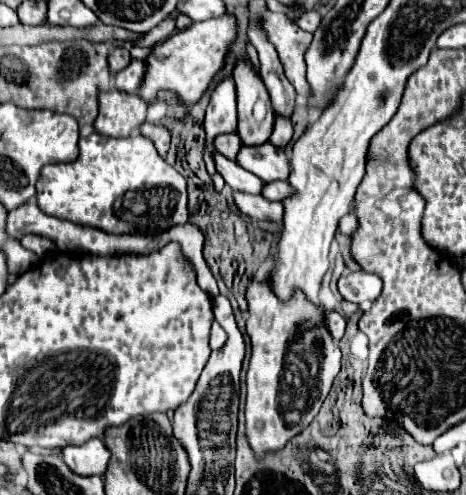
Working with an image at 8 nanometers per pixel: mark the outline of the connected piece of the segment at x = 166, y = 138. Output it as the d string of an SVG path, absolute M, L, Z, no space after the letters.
M145 122L141 124L141 134L151 138L159 156L165 156L165 152L169 150L169 142L171 142L171 134L169 130L163 126L163 124L151 124L151 122Z

